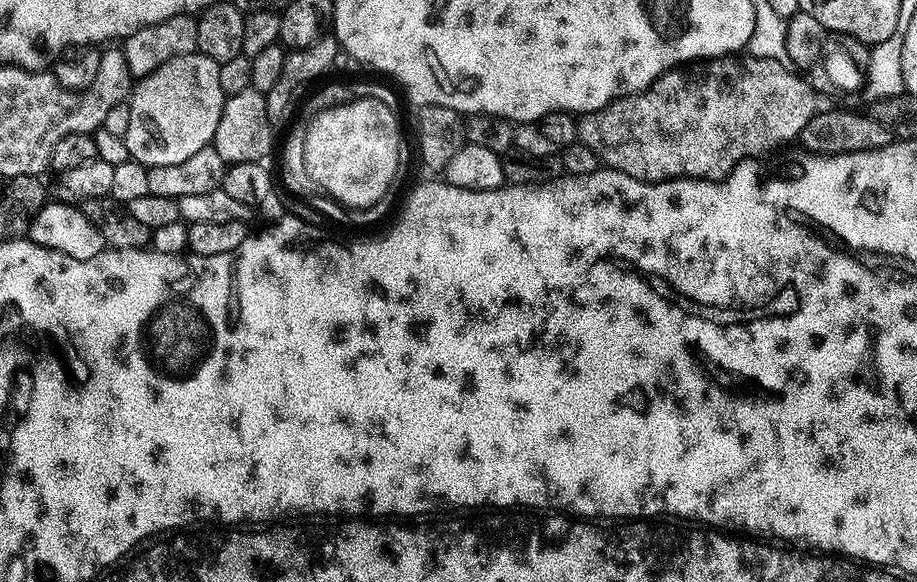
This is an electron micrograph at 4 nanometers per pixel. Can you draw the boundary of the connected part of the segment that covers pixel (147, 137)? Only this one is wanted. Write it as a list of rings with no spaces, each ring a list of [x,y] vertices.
[[[197,50],[170,58],[170,62],[158,66],[158,70],[135,81],[130,99],[127,101],[130,126],[126,126],[126,134],[123,137],[131,159],[137,160],[147,169],[168,166],[174,162],[186,162],[186,158],[198,154],[198,150],[209,147],[215,141],[218,118],[222,118],[226,99],[222,82],[218,82],[220,65],[221,61]]]

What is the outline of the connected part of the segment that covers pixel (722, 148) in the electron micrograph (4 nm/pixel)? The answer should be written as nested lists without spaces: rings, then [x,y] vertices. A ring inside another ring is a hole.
[[[729,54],[687,65],[686,70],[664,72],[644,92],[622,96],[597,112],[579,117],[579,143],[590,146],[601,165],[639,180],[724,180],[744,160],[759,157],[779,140],[799,137],[818,111],[816,92],[787,63],[749,54]]]

